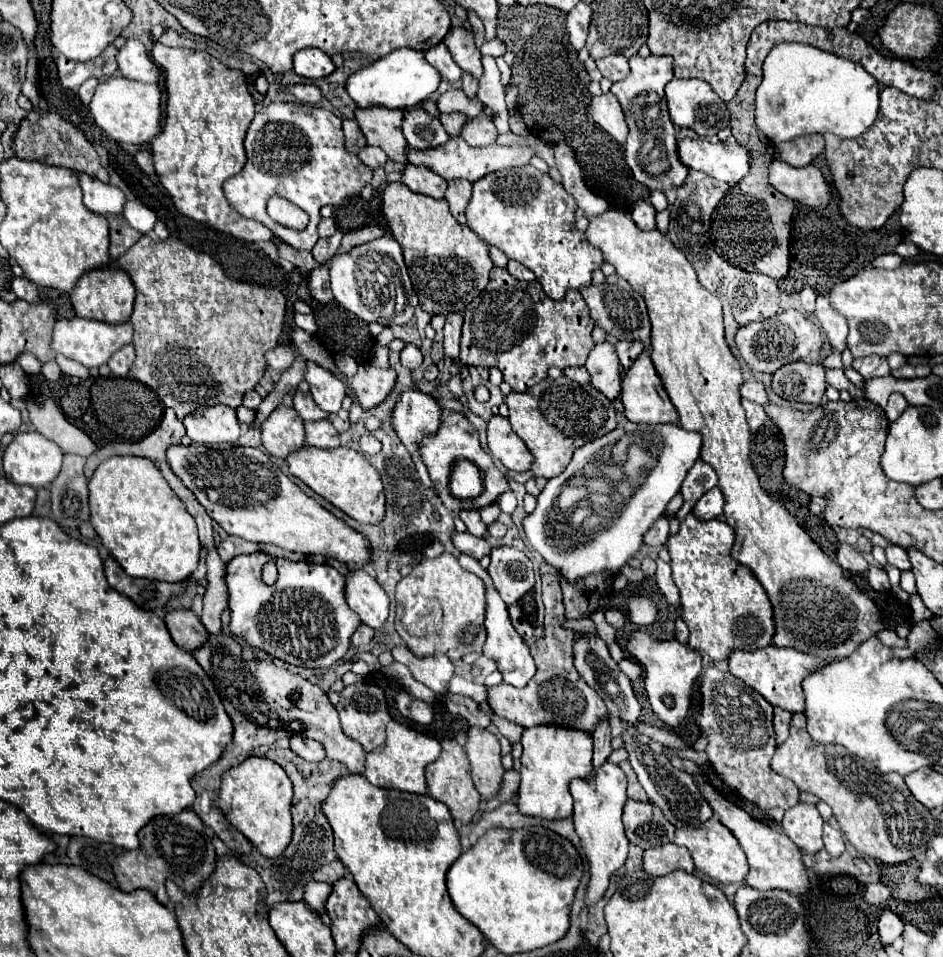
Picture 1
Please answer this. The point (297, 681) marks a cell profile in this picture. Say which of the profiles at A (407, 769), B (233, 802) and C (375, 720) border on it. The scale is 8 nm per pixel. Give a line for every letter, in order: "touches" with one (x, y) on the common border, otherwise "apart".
A: touches (364, 763)
B: touches (235, 765)
C: touches (345, 733)

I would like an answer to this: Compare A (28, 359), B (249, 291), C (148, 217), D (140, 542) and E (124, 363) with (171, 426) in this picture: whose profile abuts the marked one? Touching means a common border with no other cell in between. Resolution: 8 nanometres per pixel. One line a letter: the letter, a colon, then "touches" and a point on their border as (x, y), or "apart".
A: apart
B: touches (174, 413)
C: apart
D: touches (145, 456)
E: apart

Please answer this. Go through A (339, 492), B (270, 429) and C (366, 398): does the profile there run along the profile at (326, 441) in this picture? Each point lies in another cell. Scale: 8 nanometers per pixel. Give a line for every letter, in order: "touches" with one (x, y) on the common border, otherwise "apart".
A: touches (322, 447)
B: touches (304, 433)
C: apart

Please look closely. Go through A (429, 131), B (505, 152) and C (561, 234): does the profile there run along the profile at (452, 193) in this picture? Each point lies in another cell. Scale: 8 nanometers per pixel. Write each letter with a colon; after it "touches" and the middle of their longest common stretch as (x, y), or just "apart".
A: apart
B: touches (461, 178)
C: touches (467, 206)

